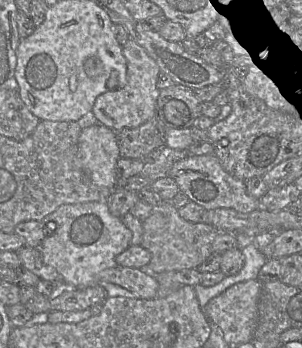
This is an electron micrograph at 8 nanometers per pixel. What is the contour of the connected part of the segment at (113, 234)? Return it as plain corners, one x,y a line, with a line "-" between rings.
104,201
62,205
41,220
42,224
48,222
55,222
56,229
44,237
38,249
44,263
59,273
66,287
98,284
98,274
115,267
115,258
131,245
132,232
110,213

